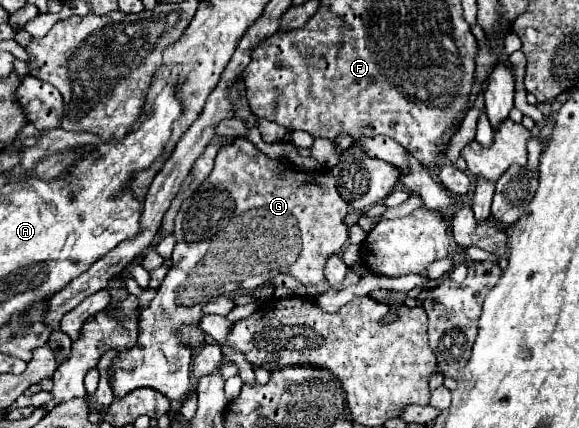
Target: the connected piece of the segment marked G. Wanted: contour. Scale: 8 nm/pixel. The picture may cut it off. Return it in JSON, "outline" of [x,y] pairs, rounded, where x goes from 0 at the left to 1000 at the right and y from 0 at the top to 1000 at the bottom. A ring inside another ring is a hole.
{"outline":[[[423,322],[402,327],[402,336],[378,350],[371,369],[371,393],[358,411],[358,421],[347,425],[347,435],[316,467],[306,509],[302,509],[302,584],[299,584],[299,621],[292,626],[282,664],[271,678],[268,701],[254,724],[240,738],[240,766],[244,790],[240,799],[209,822],[195,841],[199,883],[192,893],[199,925],[216,925],[233,907],[257,902],[285,921],[292,935],[313,935],[320,939],[330,916],[330,813],[316,808],[309,794],[302,794],[302,771],[316,752],[344,752],[344,729],[351,720],[351,696],[344,696],[344,682],[337,678],[361,678],[361,692],[378,678],[378,650],[389,640],[392,659],[420,659],[430,645],[454,645],[454,664],[468,654],[468,640],[489,636],[513,650],[520,664],[544,668],[558,682],[561,645],[558,626],[565,617],[565,603],[575,598],[575,589],[585,589],[592,570],[603,556],[603,537],[596,528],[599,505],[599,472],[589,463],[579,416],[572,397],[547,397],[547,402],[523,402],[509,388],[489,388],[478,369],[458,364],[440,336],[434,336]],[[489,603],[506,603],[503,617],[489,617]]]}

